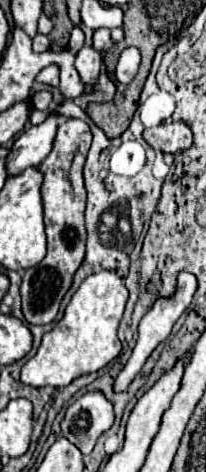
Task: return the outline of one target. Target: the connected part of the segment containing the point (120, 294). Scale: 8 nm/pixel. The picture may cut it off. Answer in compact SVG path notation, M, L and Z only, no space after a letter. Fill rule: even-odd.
M102 270L88 276L74 292L60 322L50 332L44 334L36 356L22 366L20 382L34 388L42 386L62 388L68 386L74 378L98 372L108 362L112 362L122 350L116 332L124 314L126 300L128 290L116 272Z

